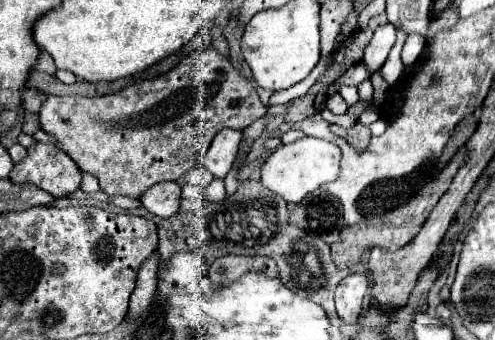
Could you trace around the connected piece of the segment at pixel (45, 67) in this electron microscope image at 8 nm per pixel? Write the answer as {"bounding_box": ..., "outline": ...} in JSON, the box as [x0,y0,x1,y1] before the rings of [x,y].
{"bounding_box":[36,51,56,75],"outline":[[[42,51],[42,53],[38,55],[38,61],[36,61],[36,69],[38,69],[38,71],[42,71],[42,73],[48,73],[48,75],[54,75],[54,73],[56,73],[54,61],[52,61],[52,57],[50,57],[46,51]]]}

